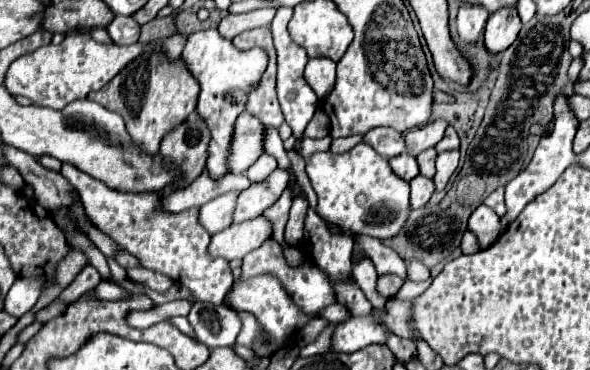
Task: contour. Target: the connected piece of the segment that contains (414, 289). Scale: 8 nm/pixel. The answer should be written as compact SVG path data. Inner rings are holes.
M429 278L429 280L425 280L425 282L405 282L405 284L403 284L403 288L399 290L399 294L397 294L397 296L393 296L393 298L403 298L403 300L417 298L419 294L423 294L423 292L429 288L431 280L433 280L433 278Z

